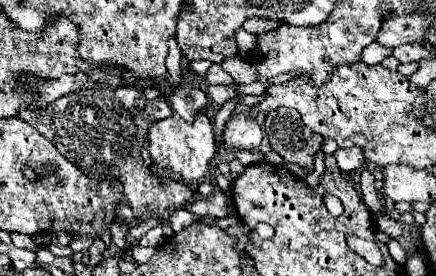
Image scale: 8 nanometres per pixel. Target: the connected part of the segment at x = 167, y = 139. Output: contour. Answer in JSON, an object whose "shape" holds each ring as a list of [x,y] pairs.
{"shape":[[[177,113],[171,117],[157,121],[149,129],[149,153],[151,159],[155,161],[151,171],[163,177],[169,177],[167,171],[177,173],[185,185],[195,183],[197,179],[203,179],[209,169],[209,161],[215,155],[215,135],[213,135],[213,125],[207,113],[195,113],[195,121],[187,123],[183,121]]]}

